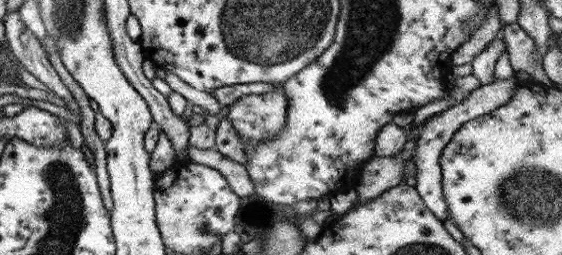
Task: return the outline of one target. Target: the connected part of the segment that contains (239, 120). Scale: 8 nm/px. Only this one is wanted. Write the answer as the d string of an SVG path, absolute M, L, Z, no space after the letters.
M281 88L274 92L261 95L246 95L240 97L234 104L228 106L226 117L230 120L232 128L236 130L239 139L243 144L265 141L277 137L284 128L286 122L287 100Z

